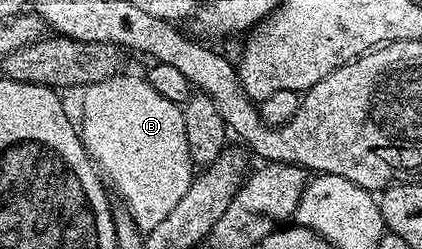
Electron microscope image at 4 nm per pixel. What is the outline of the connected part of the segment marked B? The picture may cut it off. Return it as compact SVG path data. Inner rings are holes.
M121 72L115 78L107 78L101 82L95 82L89 86L83 87L84 103L80 106L80 118L78 117L78 129L81 138L84 139L84 146L88 149L88 155L97 167L102 171L103 177L110 183L111 189L120 193L123 209L130 212L130 216L134 220L134 224L141 232L153 230L162 219L178 205L178 200L182 200L182 196L186 196L186 188L190 188L194 177L194 167L192 165L192 157L190 156L190 148L186 148L186 124L182 120L182 109L177 103L166 100L166 96L160 96L143 77L131 78L128 72Z

